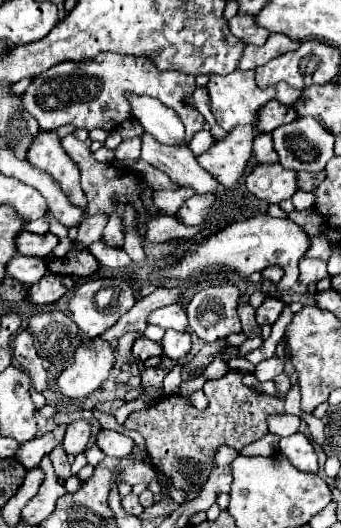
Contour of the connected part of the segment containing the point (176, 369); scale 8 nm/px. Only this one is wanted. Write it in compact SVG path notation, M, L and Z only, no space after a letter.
M180 365L174 366L163 381L164 394L174 394L182 382L181 379L182 367Z

